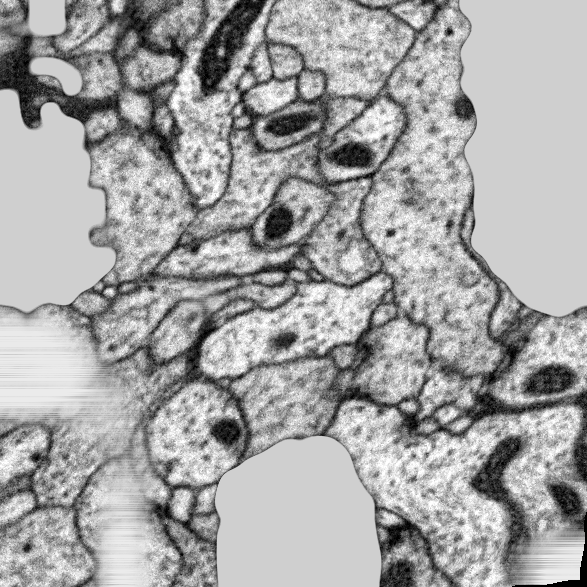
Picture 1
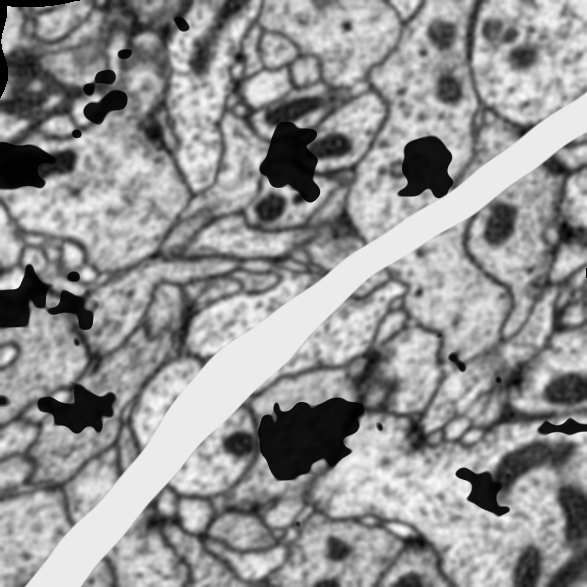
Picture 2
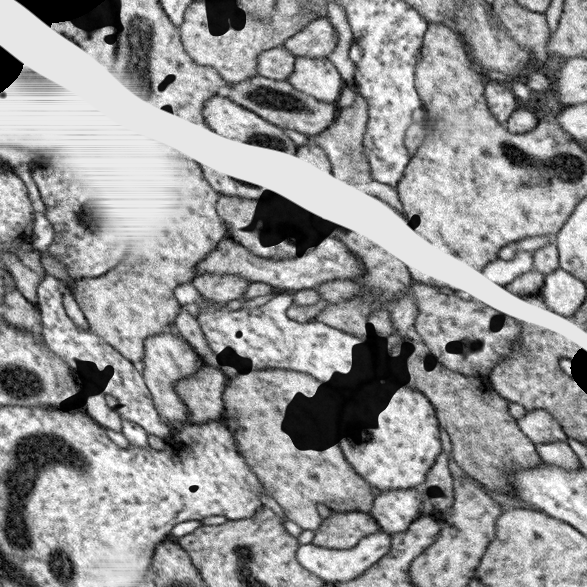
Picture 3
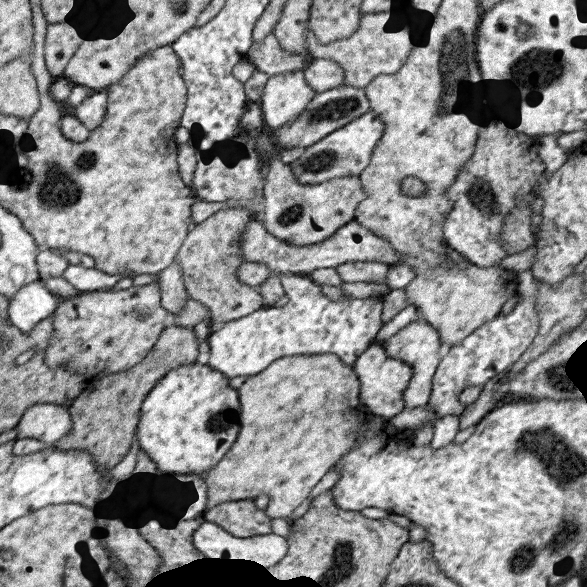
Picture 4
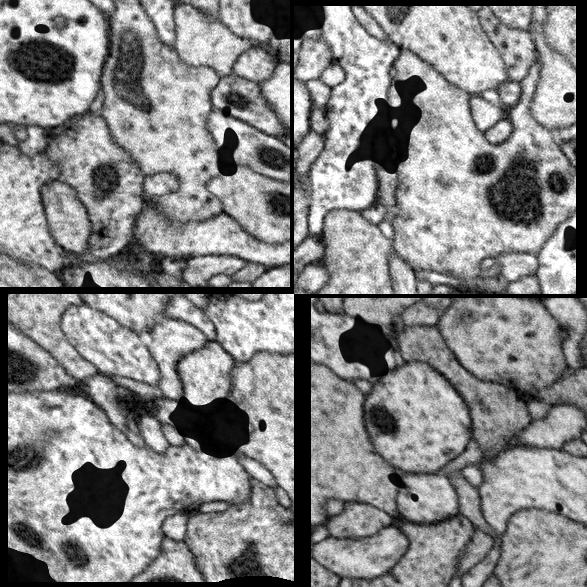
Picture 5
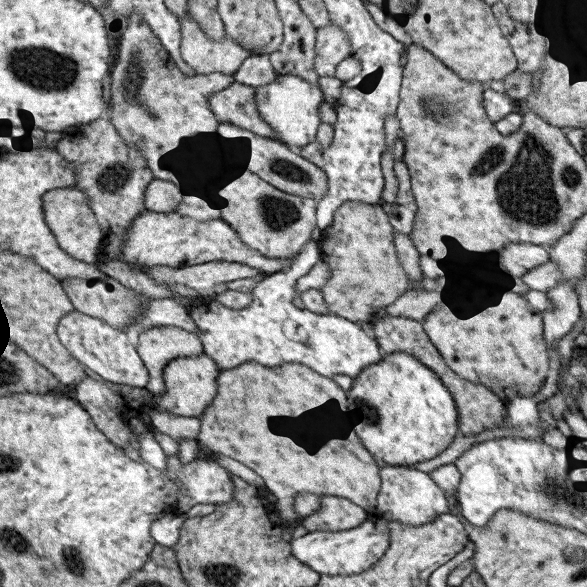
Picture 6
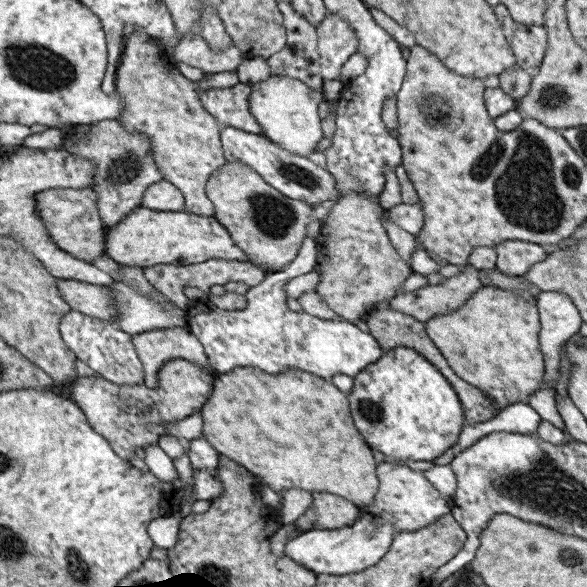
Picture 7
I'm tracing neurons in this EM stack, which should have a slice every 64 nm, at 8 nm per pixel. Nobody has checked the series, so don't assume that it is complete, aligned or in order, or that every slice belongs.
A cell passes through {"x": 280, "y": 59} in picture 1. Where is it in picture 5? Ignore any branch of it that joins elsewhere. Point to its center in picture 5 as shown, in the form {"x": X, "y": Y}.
{"x": 315, "y": 57}

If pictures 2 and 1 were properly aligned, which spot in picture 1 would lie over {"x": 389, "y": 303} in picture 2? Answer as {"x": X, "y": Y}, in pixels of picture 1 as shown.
{"x": 381, "y": 294}

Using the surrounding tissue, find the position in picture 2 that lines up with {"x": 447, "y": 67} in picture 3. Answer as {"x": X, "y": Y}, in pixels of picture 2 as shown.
{"x": 140, "y": 74}

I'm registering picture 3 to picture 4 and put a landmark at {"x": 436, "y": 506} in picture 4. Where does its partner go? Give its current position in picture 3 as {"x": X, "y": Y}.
{"x": 146, "y": 513}

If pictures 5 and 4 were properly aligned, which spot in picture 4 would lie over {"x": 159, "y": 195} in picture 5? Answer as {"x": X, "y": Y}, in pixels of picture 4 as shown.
{"x": 423, "y": 202}

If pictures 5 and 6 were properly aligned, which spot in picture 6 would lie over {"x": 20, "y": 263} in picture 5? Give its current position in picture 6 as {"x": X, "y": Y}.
{"x": 24, "y": 270}

